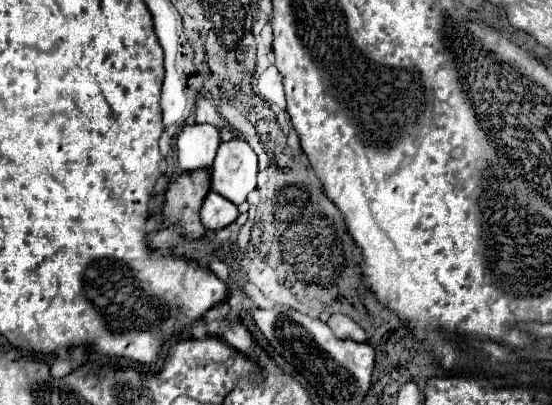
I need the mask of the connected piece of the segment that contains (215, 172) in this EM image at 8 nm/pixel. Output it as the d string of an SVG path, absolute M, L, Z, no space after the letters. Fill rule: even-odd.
M244 140L222 142L212 164L210 186L238 206L246 200L248 192L254 190L256 174L256 154Z

